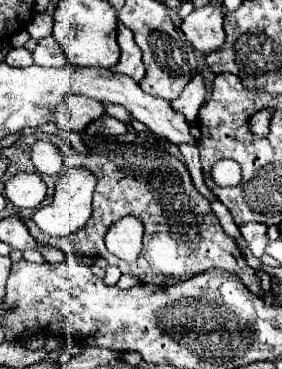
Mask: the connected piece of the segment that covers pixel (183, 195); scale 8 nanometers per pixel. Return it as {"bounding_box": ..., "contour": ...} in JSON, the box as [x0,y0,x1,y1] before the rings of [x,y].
{"bounding_box":[44,134,262,298],"contour":[[[44,134],[44,140],[50,140],[62,150],[66,168],[76,164],[86,168],[86,164],[92,164],[90,172],[98,178],[98,182],[92,200],[94,212],[84,228],[84,234],[86,234],[86,244],[88,240],[94,242],[96,256],[104,256],[102,240],[108,232],[108,226],[112,226],[124,216],[136,216],[144,224],[144,248],[140,258],[134,264],[124,264],[122,270],[138,276],[142,284],[172,286],[204,270],[226,268],[224,252],[238,252],[238,278],[252,294],[262,298],[260,278],[246,264],[238,246],[236,244],[230,246],[230,238],[222,232],[218,216],[212,212],[210,202],[194,188],[184,162],[180,162],[178,158],[174,158],[172,154],[160,148],[144,148],[140,144],[120,144],[116,142],[116,138],[112,138],[110,148],[108,144],[104,144],[108,140],[96,140],[96,154],[90,152],[86,158],[78,156],[70,148],[70,144],[60,136]]]}

